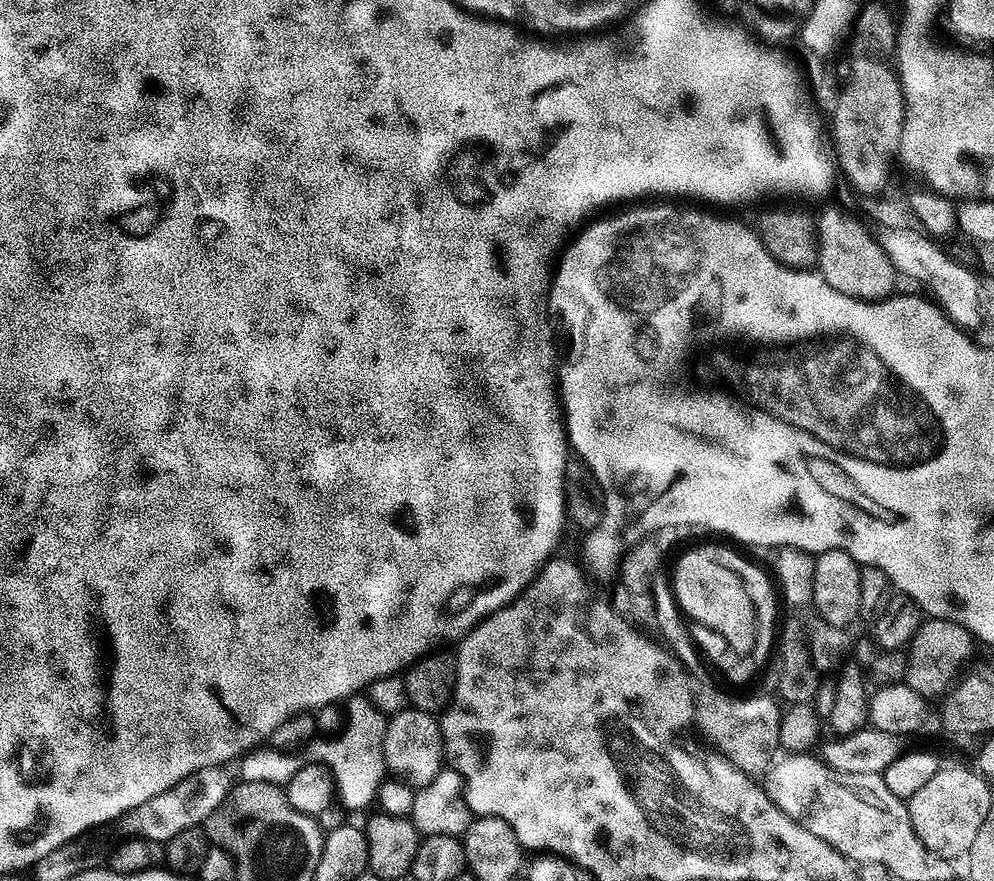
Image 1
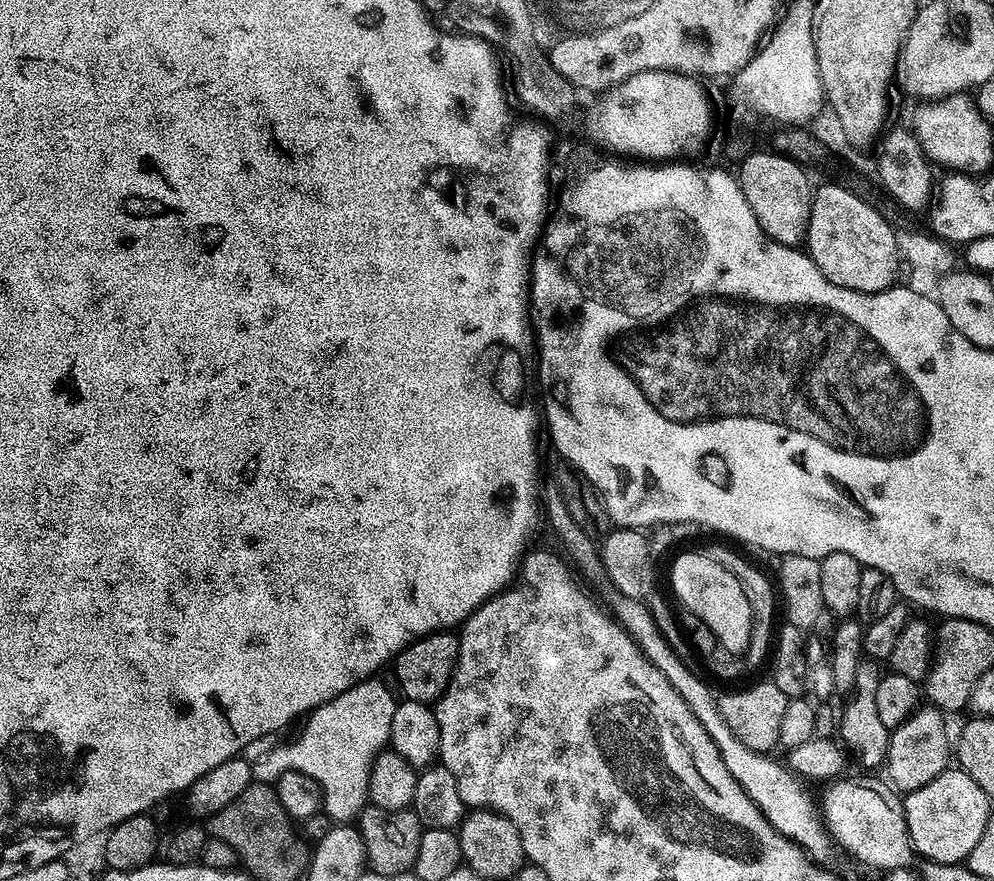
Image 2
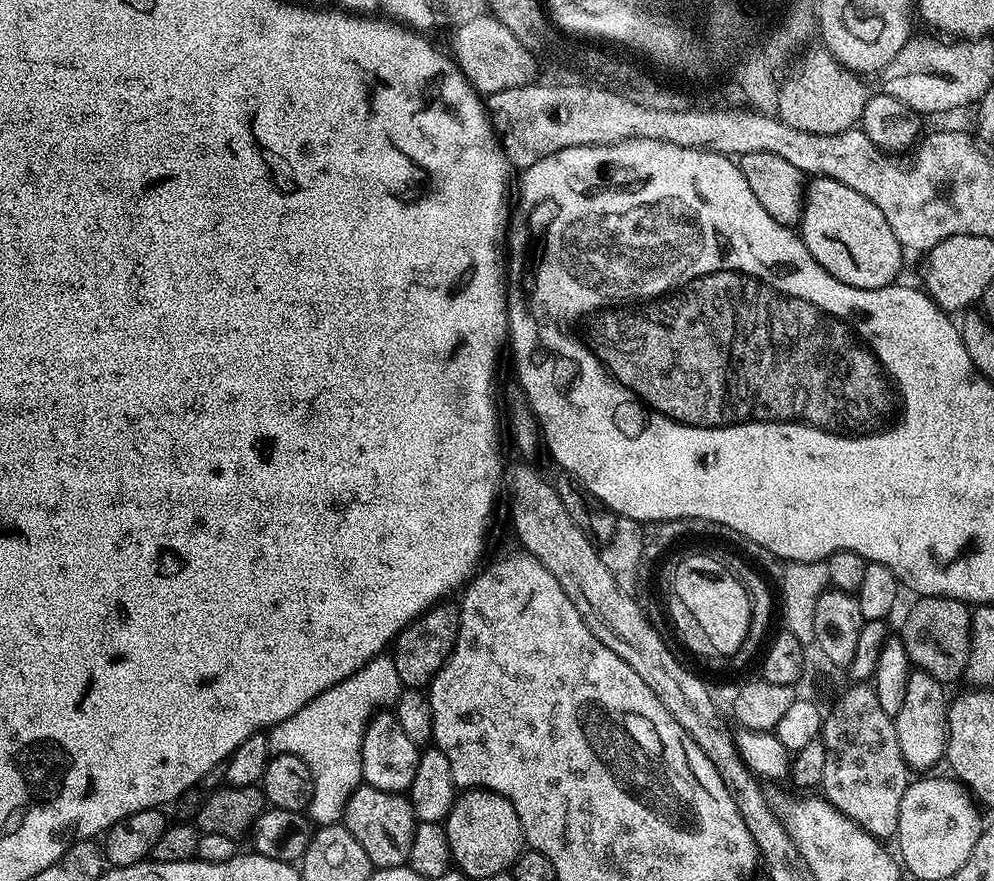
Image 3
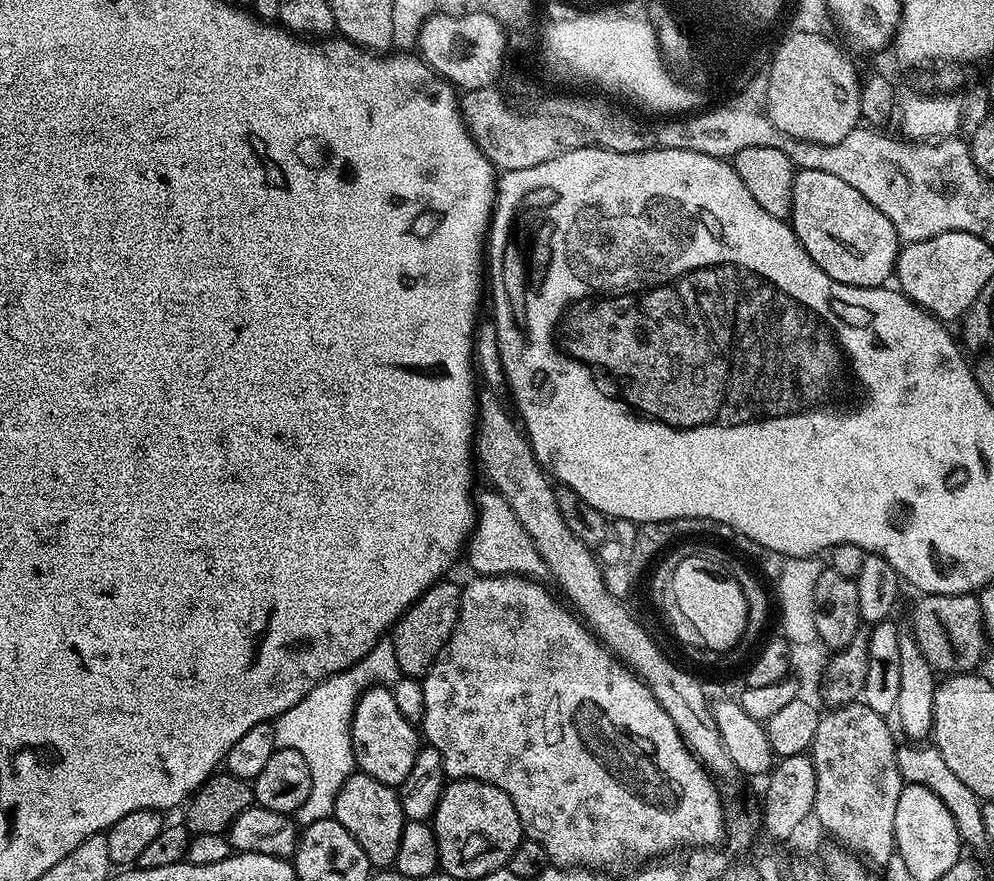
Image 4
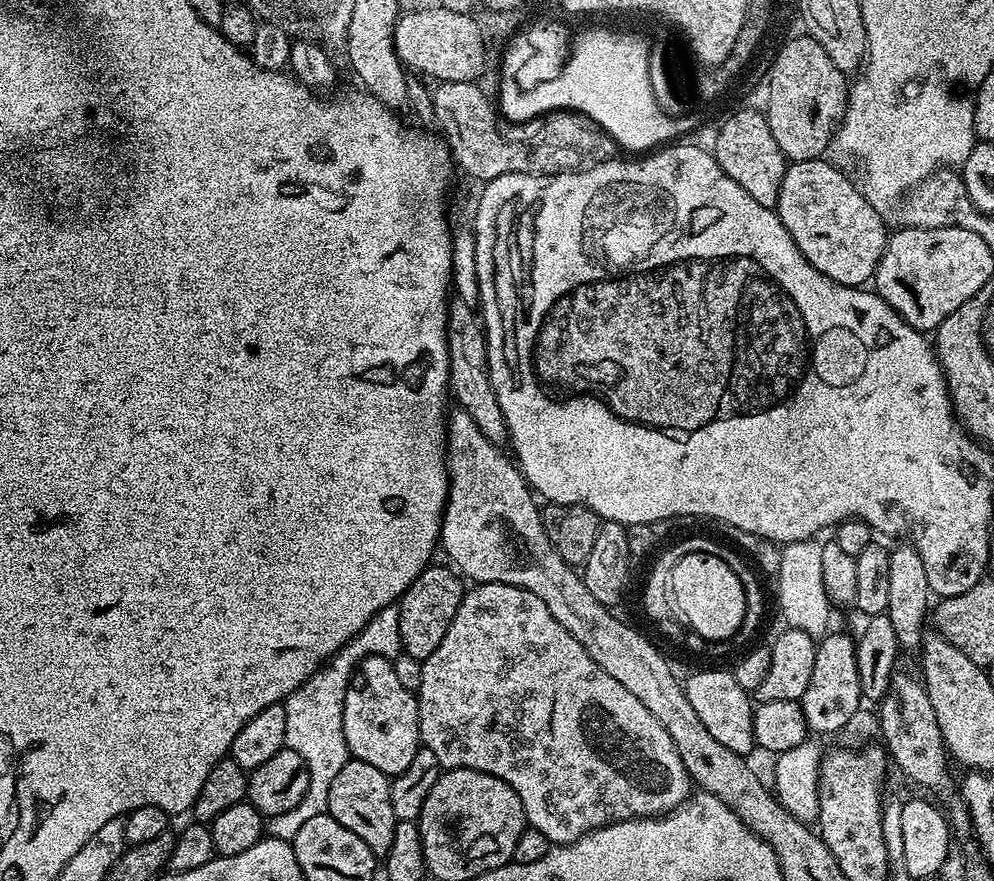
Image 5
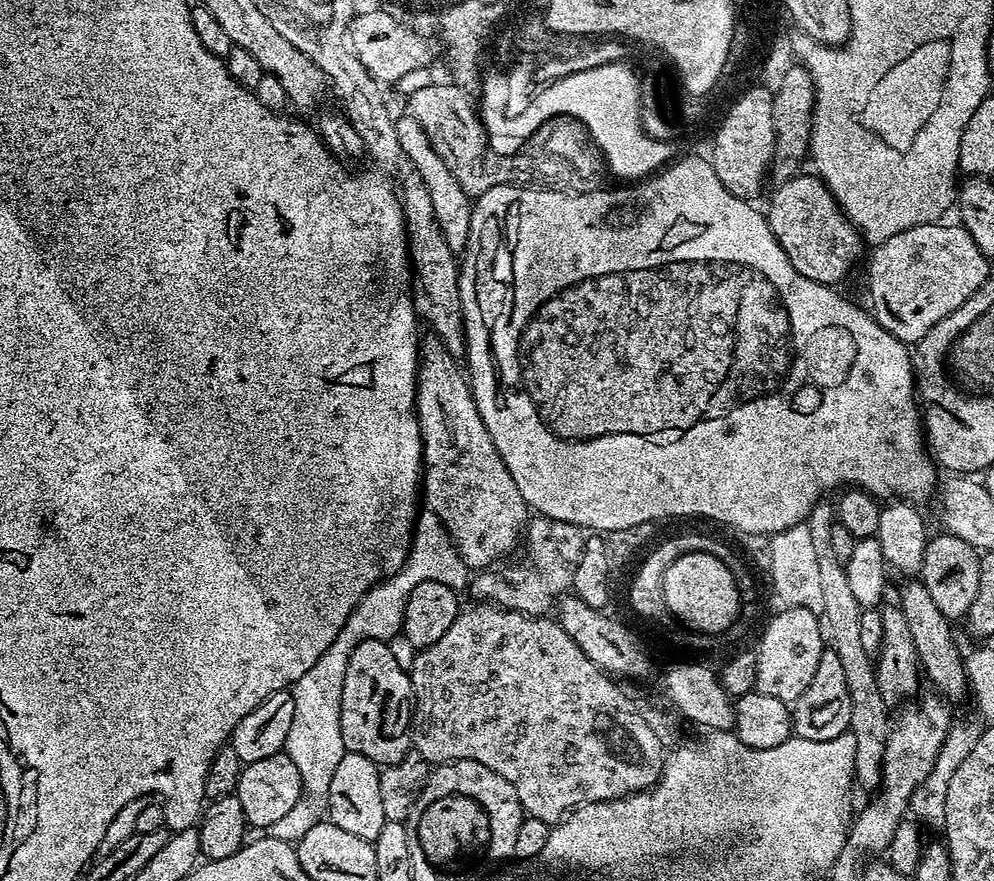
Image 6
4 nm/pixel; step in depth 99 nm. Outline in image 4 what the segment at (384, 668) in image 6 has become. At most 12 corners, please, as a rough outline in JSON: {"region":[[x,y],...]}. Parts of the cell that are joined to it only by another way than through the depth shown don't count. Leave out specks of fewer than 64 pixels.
{"region":[[385,685],[356,702],[356,768],[399,786],[420,736]]}

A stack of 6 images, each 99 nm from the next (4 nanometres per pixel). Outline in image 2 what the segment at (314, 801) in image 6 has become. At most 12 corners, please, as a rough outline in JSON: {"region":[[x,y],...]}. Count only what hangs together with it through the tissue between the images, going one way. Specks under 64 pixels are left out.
{"region":[[380,678],[313,708],[258,764],[310,774],[323,811],[359,817],[397,693]]}

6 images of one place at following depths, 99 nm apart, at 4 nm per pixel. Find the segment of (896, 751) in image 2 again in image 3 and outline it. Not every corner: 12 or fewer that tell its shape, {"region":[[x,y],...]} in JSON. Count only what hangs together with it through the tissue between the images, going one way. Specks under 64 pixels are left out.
{"region":[[909,671],[895,716],[909,769],[943,761],[949,697],[930,674]]}

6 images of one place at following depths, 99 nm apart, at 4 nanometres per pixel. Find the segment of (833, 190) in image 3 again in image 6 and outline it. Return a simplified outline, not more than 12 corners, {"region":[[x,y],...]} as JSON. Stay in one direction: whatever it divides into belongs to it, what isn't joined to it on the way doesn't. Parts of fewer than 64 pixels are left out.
{"region":[[819,175],[775,189],[768,225],[798,274],[836,286],[862,236]]}

